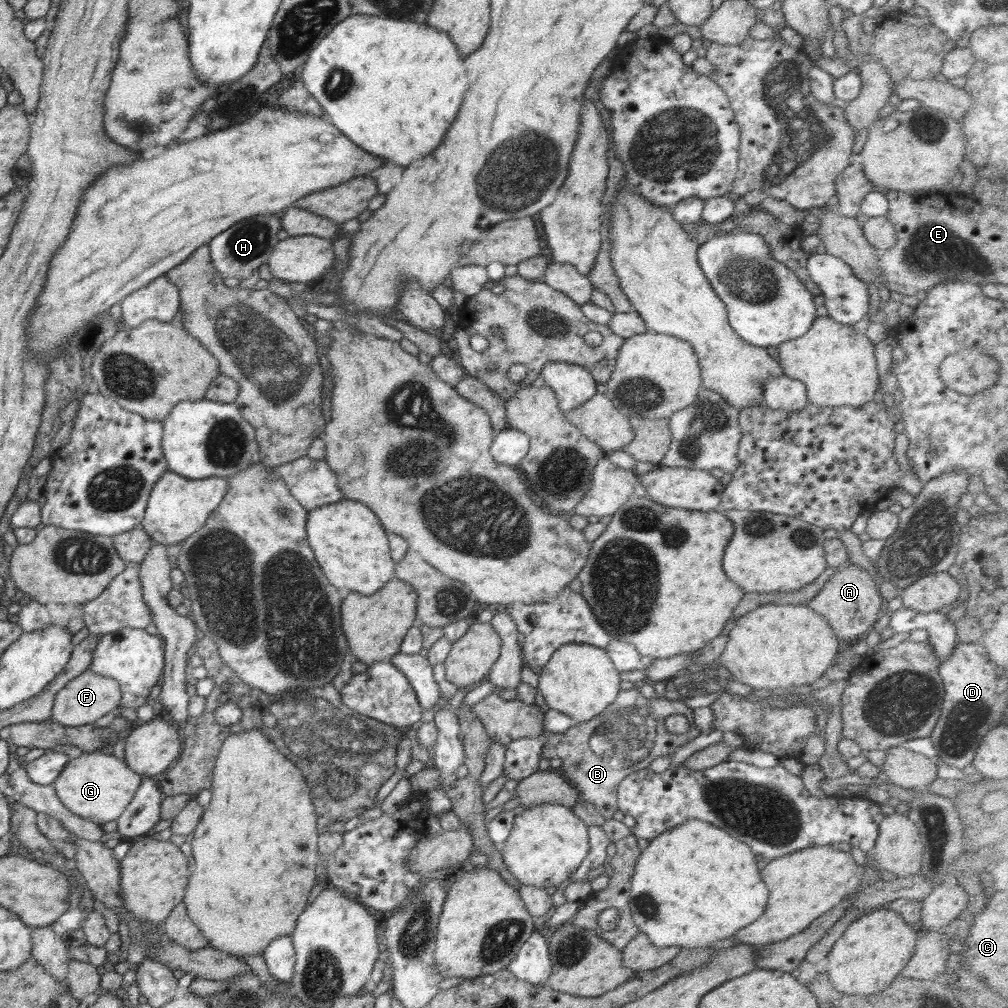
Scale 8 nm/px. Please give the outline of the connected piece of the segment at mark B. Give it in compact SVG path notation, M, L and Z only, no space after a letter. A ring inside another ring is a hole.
M650 684L641 688L621 690L612 704L609 704L598 716L588 722L574 722L566 731L560 734L550 733L543 746L541 756L543 758L561 758L563 764L558 773L564 776L580 793L587 802L594 804L596 810L605 819L618 816L619 805L615 796L620 781L637 770L648 768L652 760L659 756L672 757L675 750L682 744L688 743L701 734L701 730L695 726L693 709L684 702L656 698L657 693Z

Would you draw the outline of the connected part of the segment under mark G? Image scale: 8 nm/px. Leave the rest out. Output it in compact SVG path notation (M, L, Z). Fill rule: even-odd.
M93 751L68 760L53 782L61 803L76 816L98 825L115 821L130 804L144 777L134 772L124 760L114 755Z

